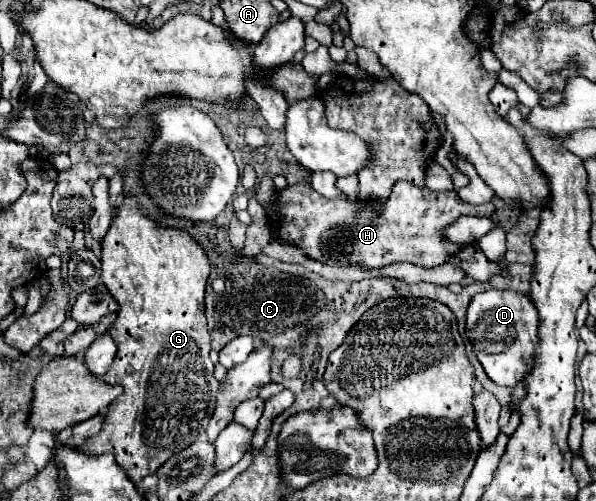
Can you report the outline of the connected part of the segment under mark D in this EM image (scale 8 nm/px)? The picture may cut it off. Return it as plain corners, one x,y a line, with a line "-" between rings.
486,290
476,294
468,306
466,334
484,366
488,378
498,386
516,386
532,370
536,360
538,338
538,312
534,302
516,290

